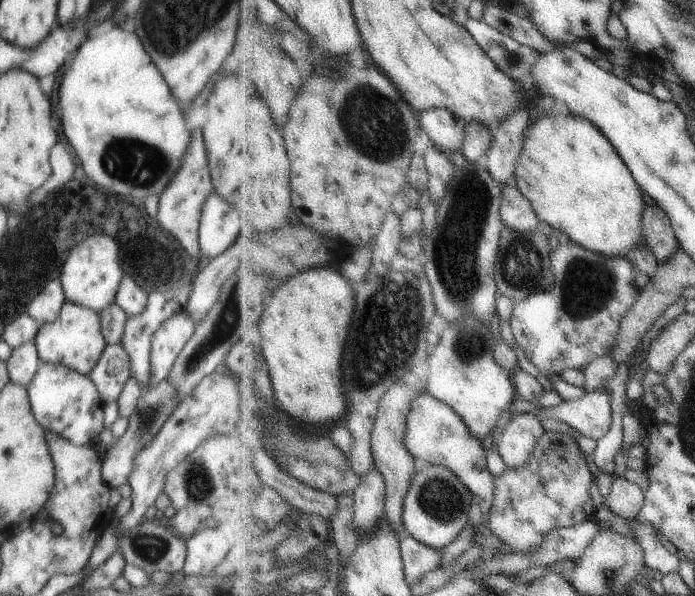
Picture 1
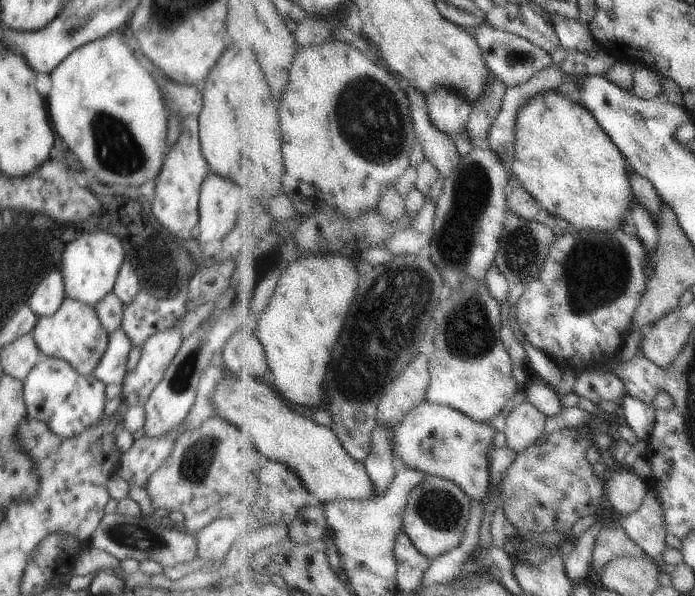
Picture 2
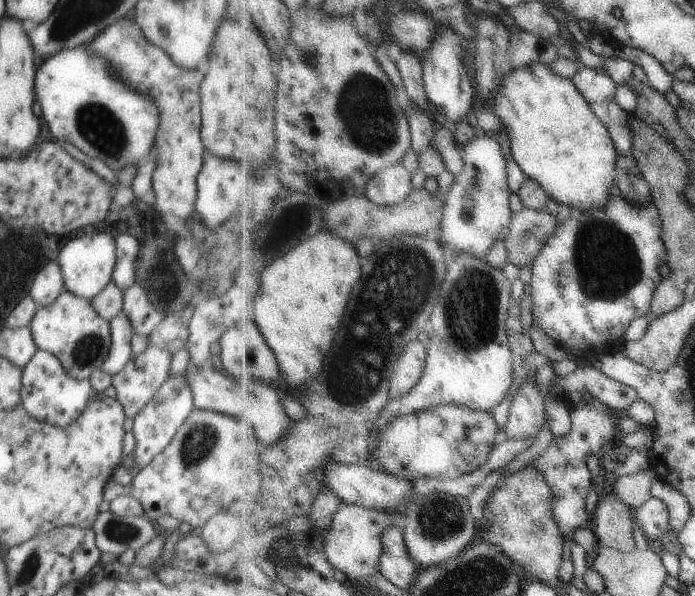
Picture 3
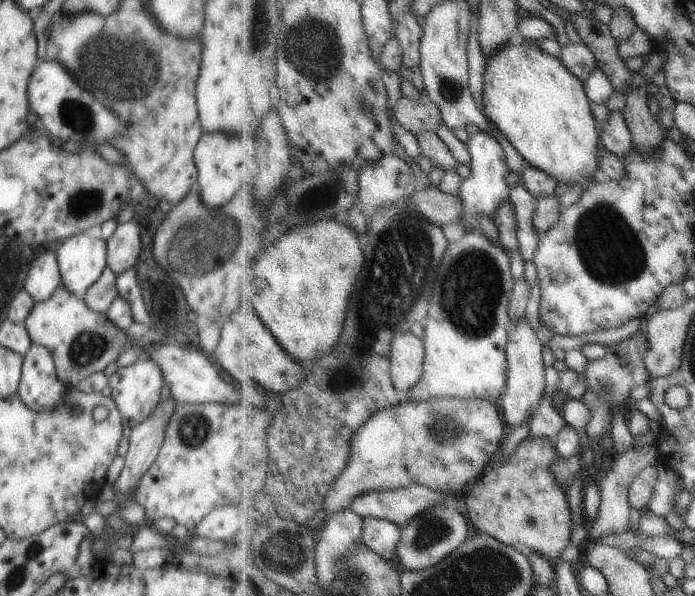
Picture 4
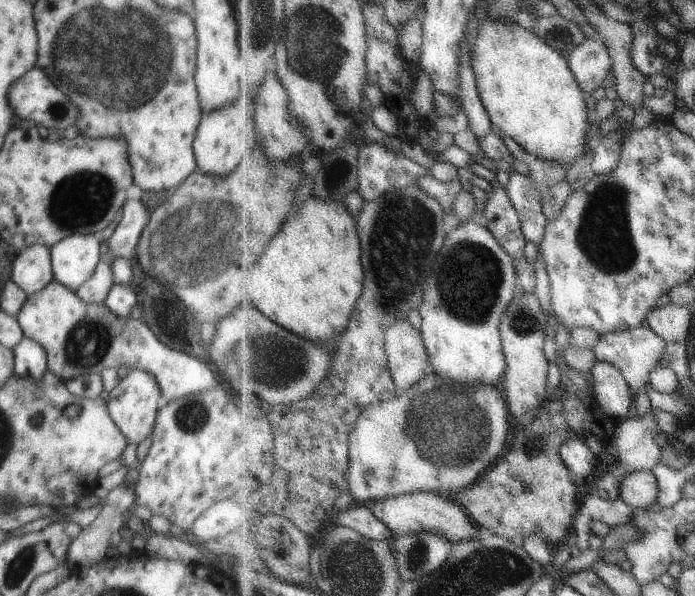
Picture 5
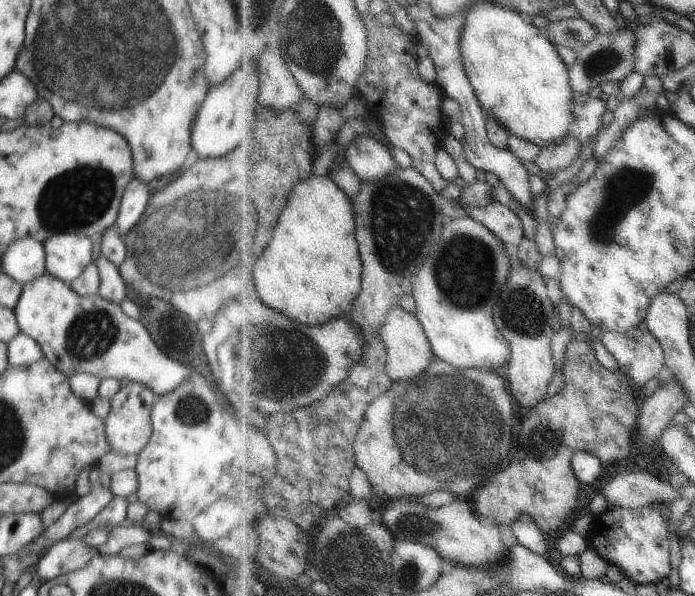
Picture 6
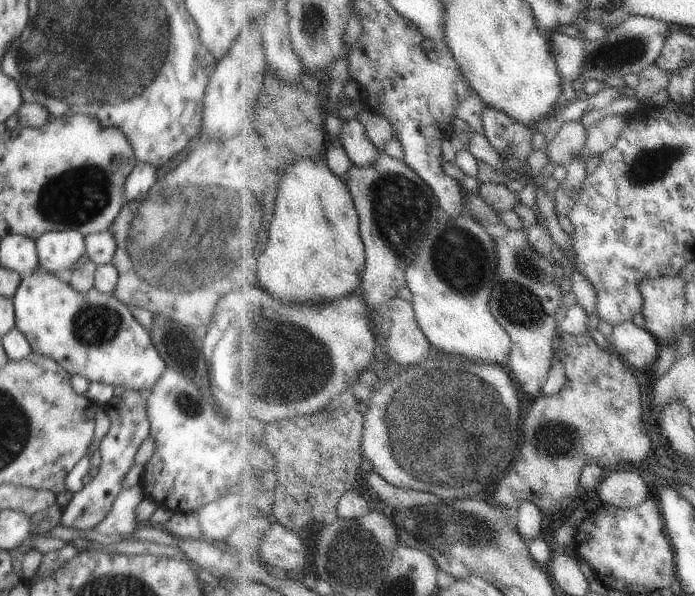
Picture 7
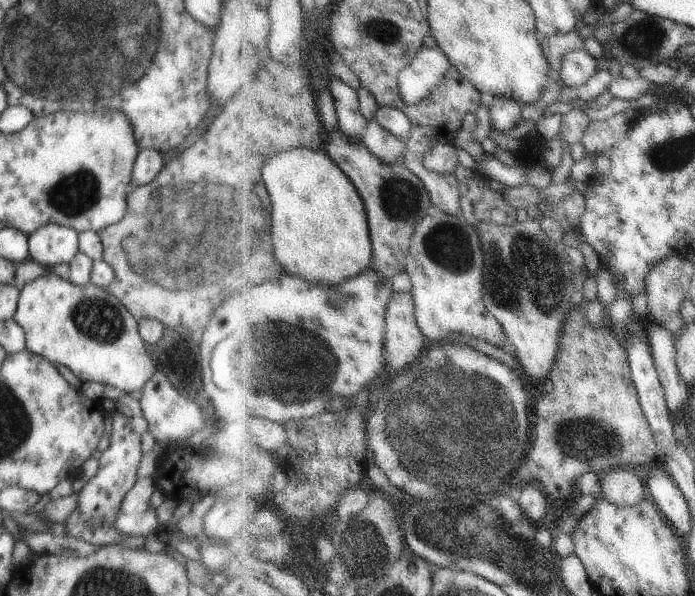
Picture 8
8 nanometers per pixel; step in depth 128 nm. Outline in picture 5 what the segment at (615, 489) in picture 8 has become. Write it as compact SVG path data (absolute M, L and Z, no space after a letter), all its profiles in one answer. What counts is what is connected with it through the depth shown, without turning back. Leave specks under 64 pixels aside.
M638 471L624 478L622 498L634 508L652 509L660 500L660 482L654 471Z

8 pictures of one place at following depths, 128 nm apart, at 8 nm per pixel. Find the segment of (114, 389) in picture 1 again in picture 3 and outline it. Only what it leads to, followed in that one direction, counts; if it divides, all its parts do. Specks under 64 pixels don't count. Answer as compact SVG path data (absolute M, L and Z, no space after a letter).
M120 312L112 321L109 352L104 363L100 366L105 374L114 377L119 374L124 366L131 360L131 340L133 329L128 318Z

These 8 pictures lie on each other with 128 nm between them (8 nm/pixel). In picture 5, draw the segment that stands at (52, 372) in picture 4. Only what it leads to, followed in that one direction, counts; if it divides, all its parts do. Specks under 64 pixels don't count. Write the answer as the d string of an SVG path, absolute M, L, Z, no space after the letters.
M24 337L13 348L14 372L16 376L24 376L40 382L42 374L46 374L47 352L36 340Z

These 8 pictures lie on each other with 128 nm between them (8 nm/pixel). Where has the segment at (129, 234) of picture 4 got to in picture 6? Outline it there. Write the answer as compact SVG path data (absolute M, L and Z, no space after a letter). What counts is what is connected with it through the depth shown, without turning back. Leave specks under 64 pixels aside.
M133 176L124 190L116 219L122 238L134 228L134 225L140 220L140 216L144 214L147 205L150 205L152 197L150 197L147 187L148 184L144 180Z

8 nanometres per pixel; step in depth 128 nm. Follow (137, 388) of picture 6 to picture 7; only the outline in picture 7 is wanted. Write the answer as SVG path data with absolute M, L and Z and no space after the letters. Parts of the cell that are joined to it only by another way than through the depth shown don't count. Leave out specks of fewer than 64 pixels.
M125 389L120 396L114 396L105 406L106 413L110 417L110 430L104 436L99 448L102 464L100 472L86 484L82 491L74 493L68 506L63 509L59 524L75 528L81 531L93 530L111 512L113 503L123 488L124 476L135 465L134 457L141 444L149 437L150 424L147 418L147 394L146 392Z

